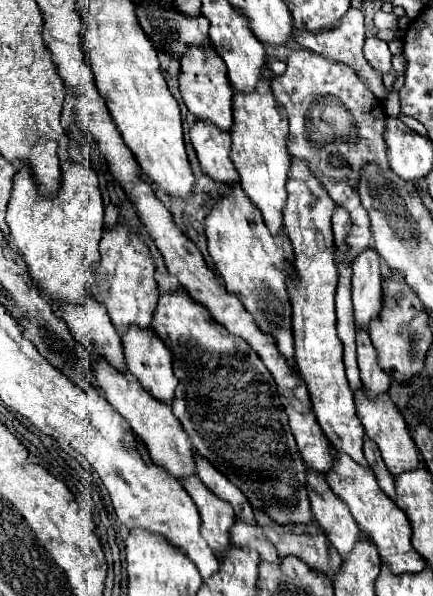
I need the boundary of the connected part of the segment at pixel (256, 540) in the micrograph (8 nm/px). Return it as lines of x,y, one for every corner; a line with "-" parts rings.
238,519
238,525
234,525
234,545
240,549
254,549
254,551
258,551
260,559
278,563
278,555
276,555
274,547
270,547
270,541
262,535
262,529
246,527
246,523
242,523
240,519

